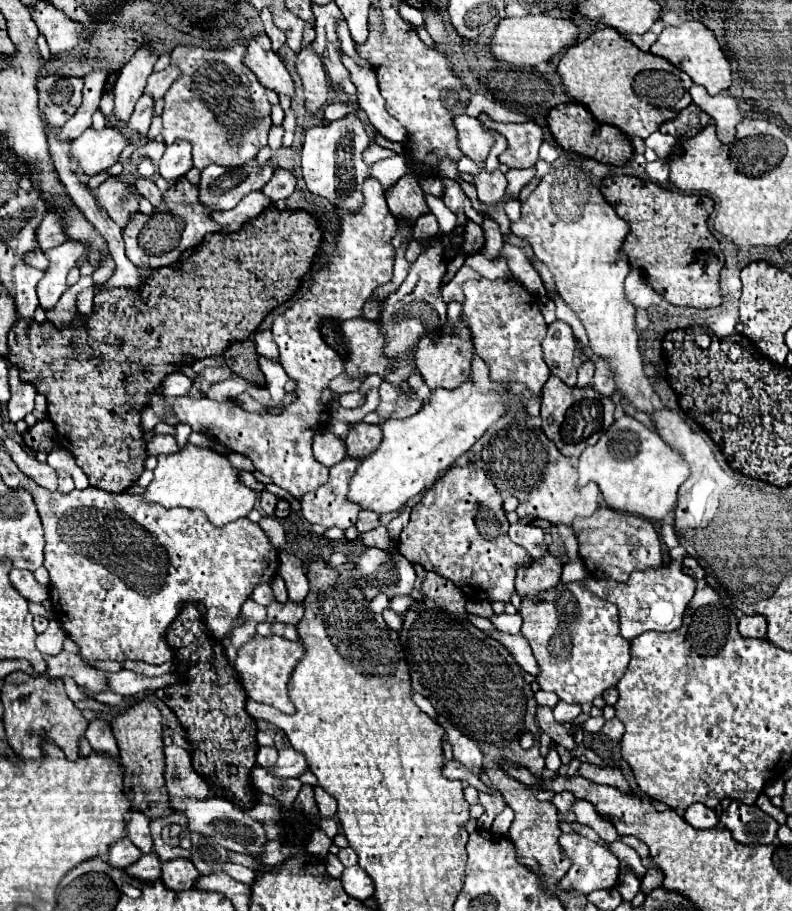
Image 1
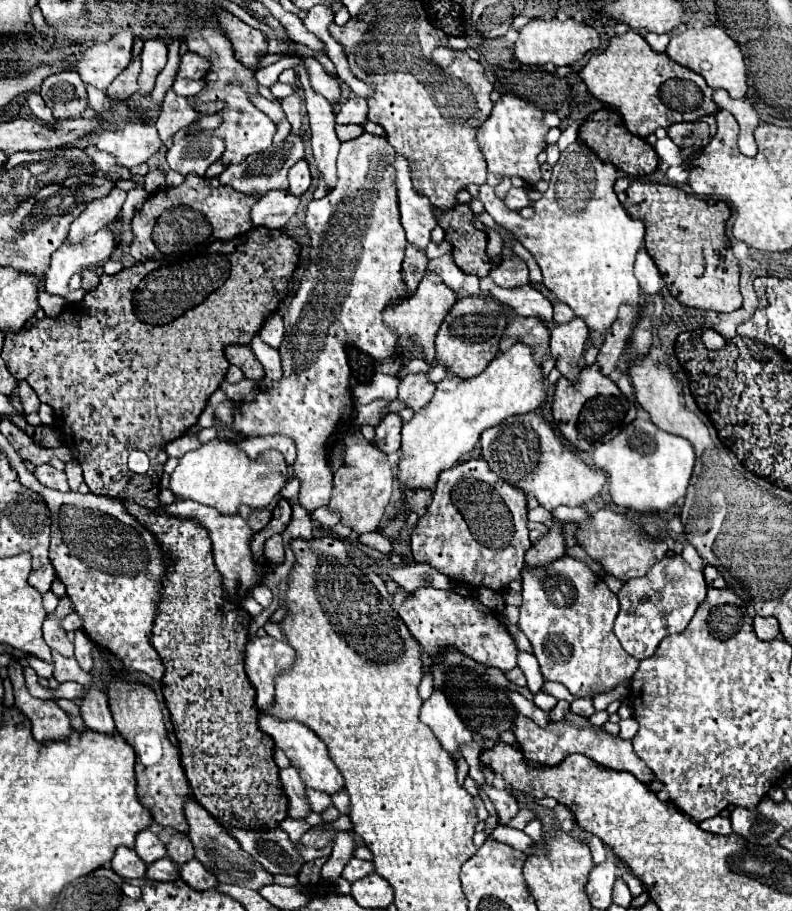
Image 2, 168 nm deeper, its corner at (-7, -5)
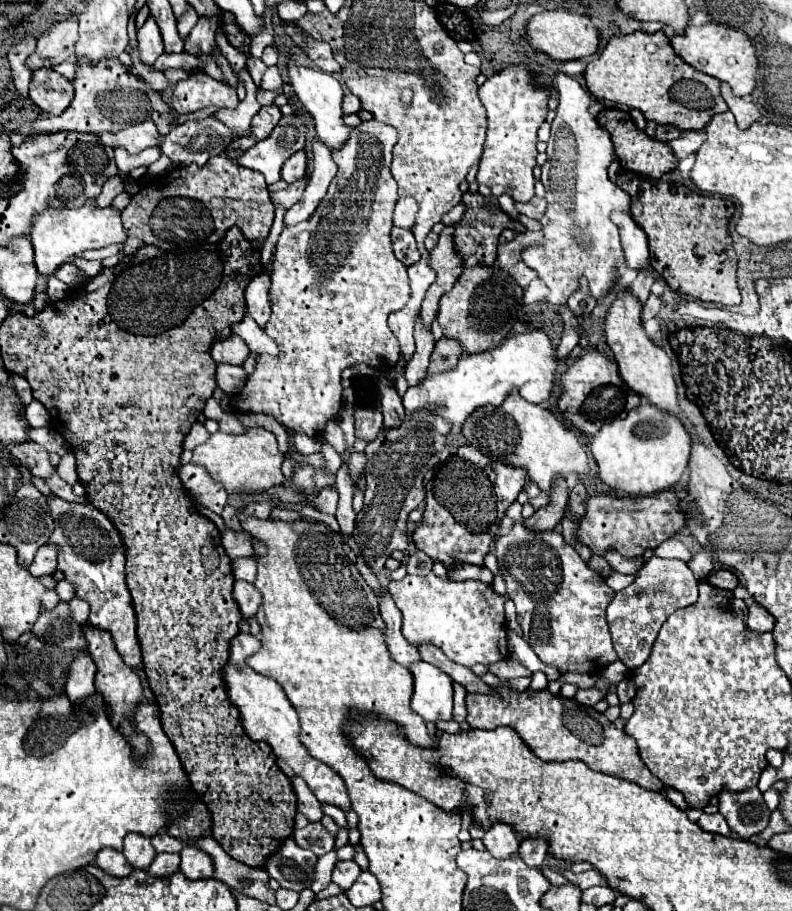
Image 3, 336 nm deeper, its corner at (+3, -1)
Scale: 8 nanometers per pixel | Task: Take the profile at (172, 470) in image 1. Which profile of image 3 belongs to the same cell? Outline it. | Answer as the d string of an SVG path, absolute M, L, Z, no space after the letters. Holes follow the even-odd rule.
M249 428L245 434L225 434L225 432L215 432L209 436L207 442L199 444L193 450L193 464L199 464L207 470L207 474L225 486L227 494L259 494L269 490L271 486L283 484L283 474L281 474L281 464L285 456L277 448L277 440L271 432L265 428Z

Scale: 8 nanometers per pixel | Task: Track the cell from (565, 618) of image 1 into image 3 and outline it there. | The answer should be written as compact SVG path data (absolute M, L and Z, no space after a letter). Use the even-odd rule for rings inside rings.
M515 522L511 532L495 540L495 554L507 584L507 596L517 606L517 622L523 630L523 638L547 666L553 666L563 674L601 674L611 662L619 660L611 646L611 634L605 620L605 610L615 592L581 560L575 548L569 546L559 532L529 532L523 522Z

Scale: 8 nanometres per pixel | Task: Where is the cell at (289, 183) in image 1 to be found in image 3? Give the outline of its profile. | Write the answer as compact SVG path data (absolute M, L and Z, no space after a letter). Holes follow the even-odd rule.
M299 150L283 164L283 180L285 182L301 180L305 176L305 168L307 168L307 156L303 150Z

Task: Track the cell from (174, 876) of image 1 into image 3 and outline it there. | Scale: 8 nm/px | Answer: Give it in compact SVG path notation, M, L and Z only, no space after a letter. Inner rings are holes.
M185 846L181 850L181 872L189 880L199 880L199 878L211 878L213 876L213 862L209 854L205 854L199 848Z

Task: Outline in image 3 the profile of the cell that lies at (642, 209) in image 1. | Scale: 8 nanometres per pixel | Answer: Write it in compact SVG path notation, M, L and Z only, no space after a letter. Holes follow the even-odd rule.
M617 162L609 166L609 180L631 196L631 216L649 238L651 266L671 290L725 306L741 302L735 278L737 256L727 232L733 214L729 200L693 194L683 184L673 186L663 180L643 180L635 172L623 170Z

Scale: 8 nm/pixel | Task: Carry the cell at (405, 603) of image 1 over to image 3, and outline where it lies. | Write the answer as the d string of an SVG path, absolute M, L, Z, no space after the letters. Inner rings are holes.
M431 572L427 576L407 574L403 580L391 582L389 592L403 614L403 636L411 646L419 648L423 642L429 642L441 648L453 662L469 668L475 664L495 664L507 658L505 598L495 594L491 586L477 580L441 580Z

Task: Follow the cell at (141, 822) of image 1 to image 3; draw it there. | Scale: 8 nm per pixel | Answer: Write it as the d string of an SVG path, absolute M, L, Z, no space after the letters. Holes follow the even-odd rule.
M127 834L125 836L123 854L125 854L125 858L129 860L129 864L133 868L147 870L157 852L153 850L149 836L143 836L143 834Z

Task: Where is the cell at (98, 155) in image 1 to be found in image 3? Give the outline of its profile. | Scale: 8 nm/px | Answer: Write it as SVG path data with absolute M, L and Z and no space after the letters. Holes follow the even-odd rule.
M143 120L125 130L119 130L119 132L103 132L103 134L99 134L99 138L101 138L103 146L125 148L129 154L137 154L149 146L157 146L161 136L153 122Z

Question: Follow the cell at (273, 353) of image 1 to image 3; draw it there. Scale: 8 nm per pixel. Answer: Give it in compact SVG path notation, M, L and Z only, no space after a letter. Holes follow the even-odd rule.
M259 274L255 276L247 290L245 290L245 300L247 300L247 312L249 316L253 316L253 320L257 322L257 326L265 328L265 324L269 322L271 316L271 308L269 308L269 274Z

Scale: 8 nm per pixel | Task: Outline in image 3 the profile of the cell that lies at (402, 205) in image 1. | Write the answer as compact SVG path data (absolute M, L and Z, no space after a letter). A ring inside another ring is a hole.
M467 192L463 198L463 204L465 204L465 214L463 214L461 222L455 224L455 234L453 234L455 250L461 256L465 266L473 266L473 264L493 266L495 250L497 250L497 238L499 238L501 230L503 228L515 228L515 226L517 226L517 230L525 230L525 228L521 226L521 222L515 222L515 220L511 222L511 218L507 218L507 214L501 212L499 208L485 210L483 208L485 196L481 196L481 194L469 194Z

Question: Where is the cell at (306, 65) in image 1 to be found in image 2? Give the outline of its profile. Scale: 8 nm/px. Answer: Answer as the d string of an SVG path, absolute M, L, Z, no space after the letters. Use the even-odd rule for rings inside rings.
M303 65L294 67L296 74L305 90L305 102L307 102L307 114L311 120L311 144L313 154L317 160L317 166L323 174L327 190L333 190L337 184L337 152L339 152L339 138L335 134L335 114L331 104L325 98L317 98L317 94L307 86L307 72Z

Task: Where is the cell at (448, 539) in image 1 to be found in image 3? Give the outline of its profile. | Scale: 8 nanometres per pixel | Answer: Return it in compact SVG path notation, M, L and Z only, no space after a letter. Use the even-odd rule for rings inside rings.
M461 446L435 470L433 480L427 484L425 512L421 524L413 532L413 544L447 570L453 570L457 562L483 566L485 556L493 552L501 518L525 484L527 474L523 468L491 462L477 448Z

